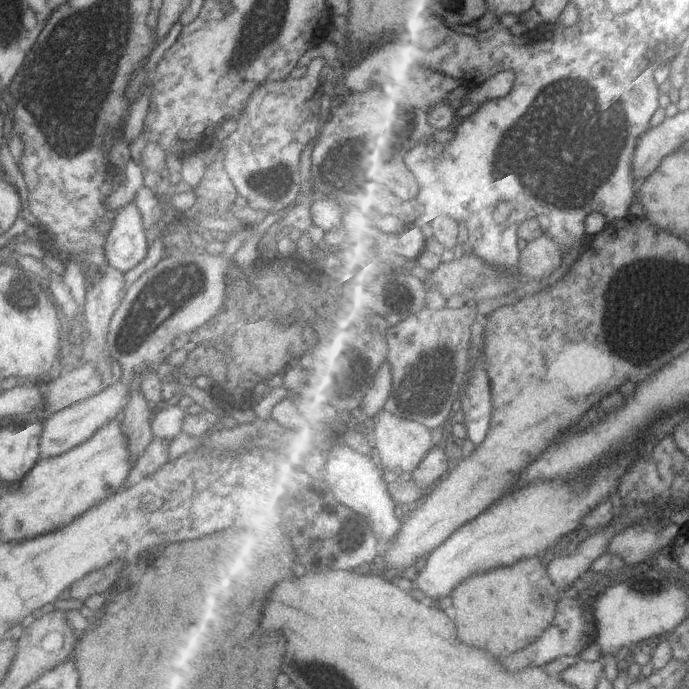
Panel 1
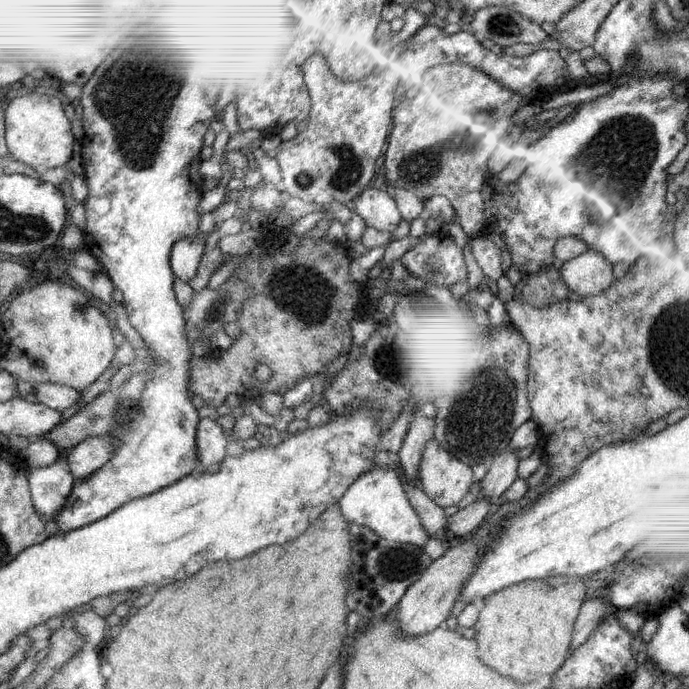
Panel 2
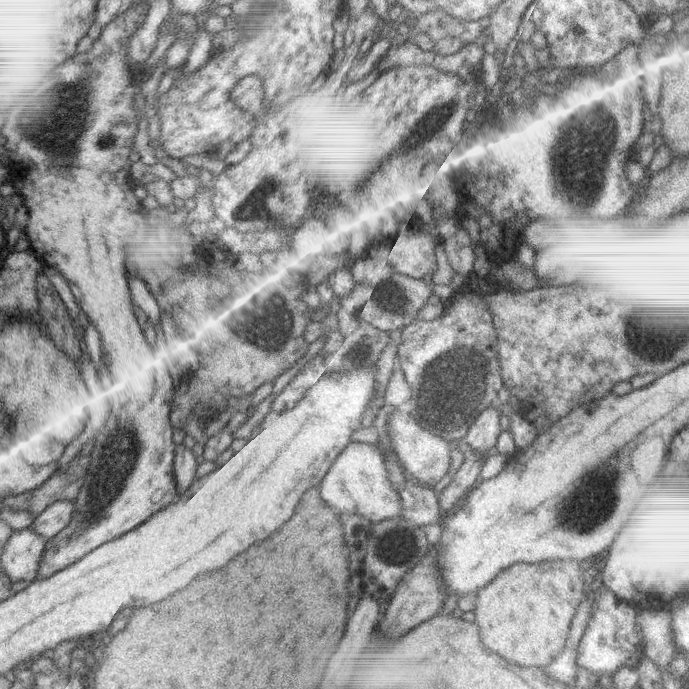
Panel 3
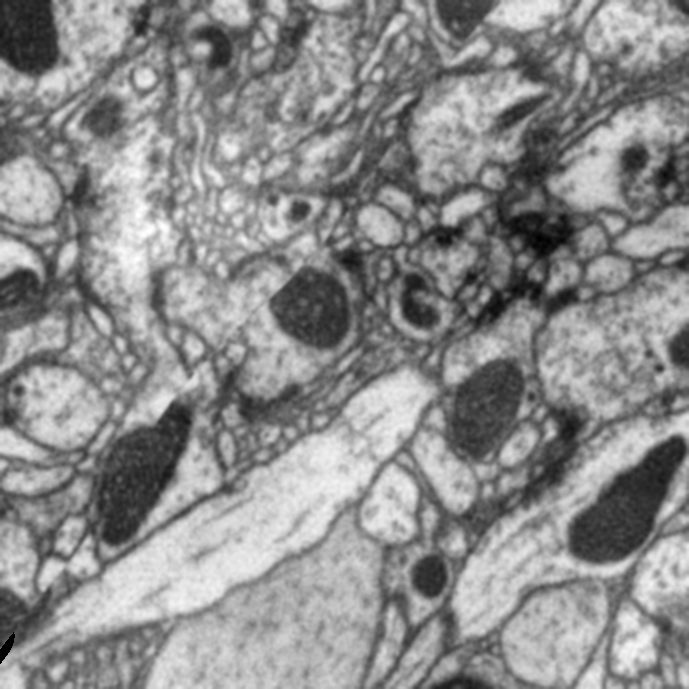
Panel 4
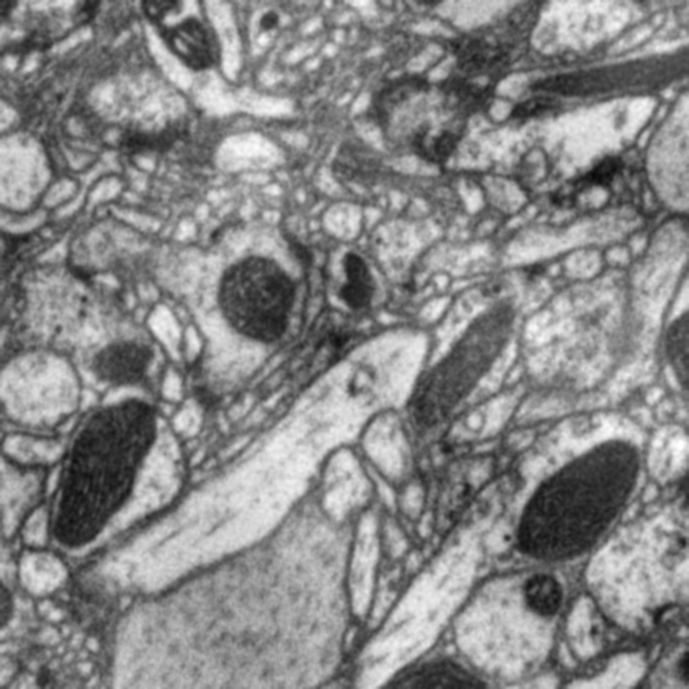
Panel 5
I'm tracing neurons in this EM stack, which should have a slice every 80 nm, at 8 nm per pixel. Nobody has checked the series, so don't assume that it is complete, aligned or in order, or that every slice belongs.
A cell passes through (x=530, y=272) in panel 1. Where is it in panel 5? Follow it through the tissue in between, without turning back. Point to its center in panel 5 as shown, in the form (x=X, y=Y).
(x=583, y=264)

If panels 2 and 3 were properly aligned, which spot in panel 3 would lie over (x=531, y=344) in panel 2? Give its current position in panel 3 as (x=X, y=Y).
(x=498, y=330)

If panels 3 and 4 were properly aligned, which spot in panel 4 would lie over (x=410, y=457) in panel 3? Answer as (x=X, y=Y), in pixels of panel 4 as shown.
(x=440, y=484)

